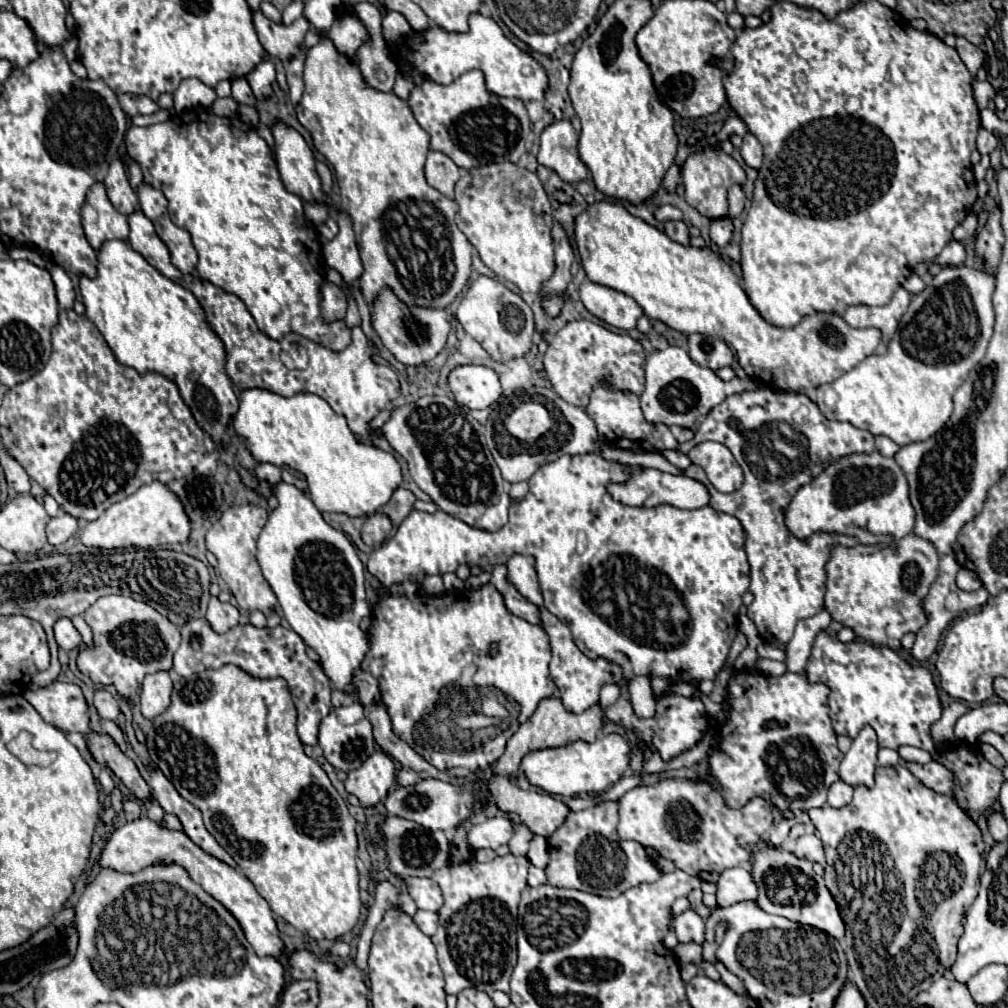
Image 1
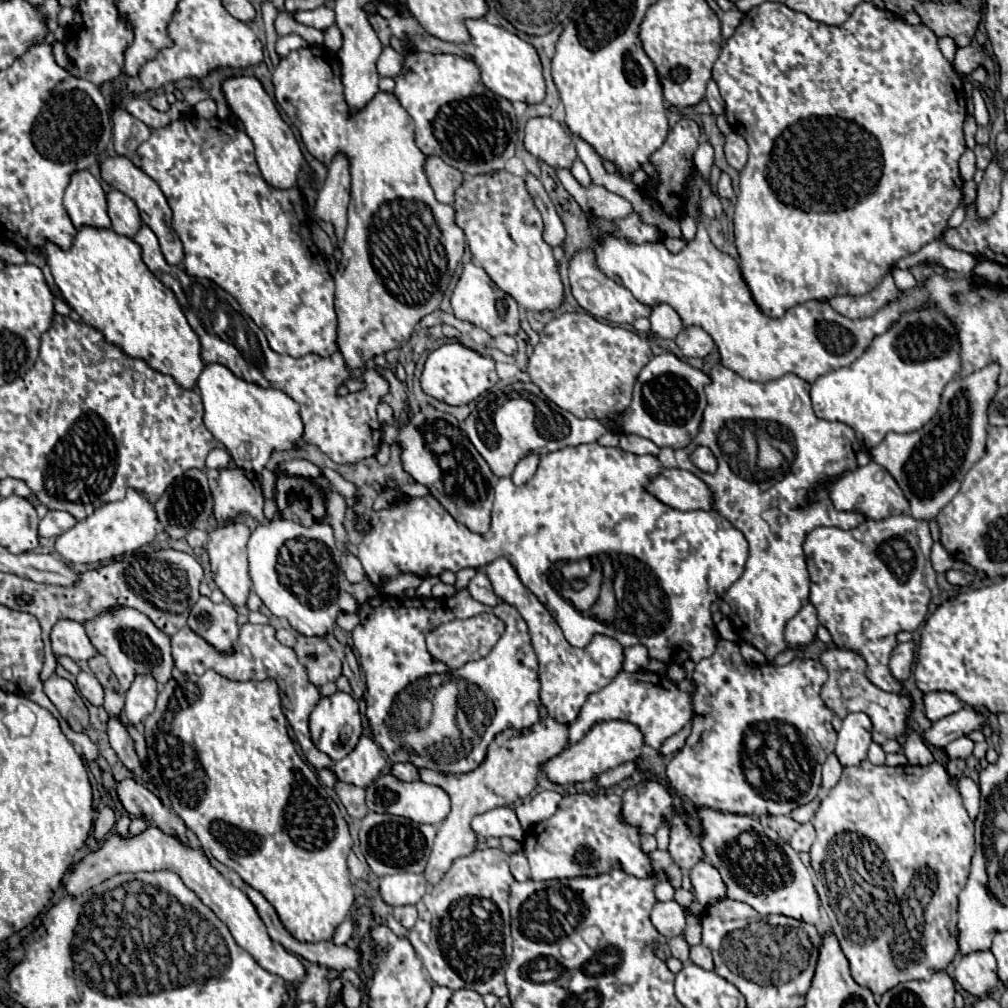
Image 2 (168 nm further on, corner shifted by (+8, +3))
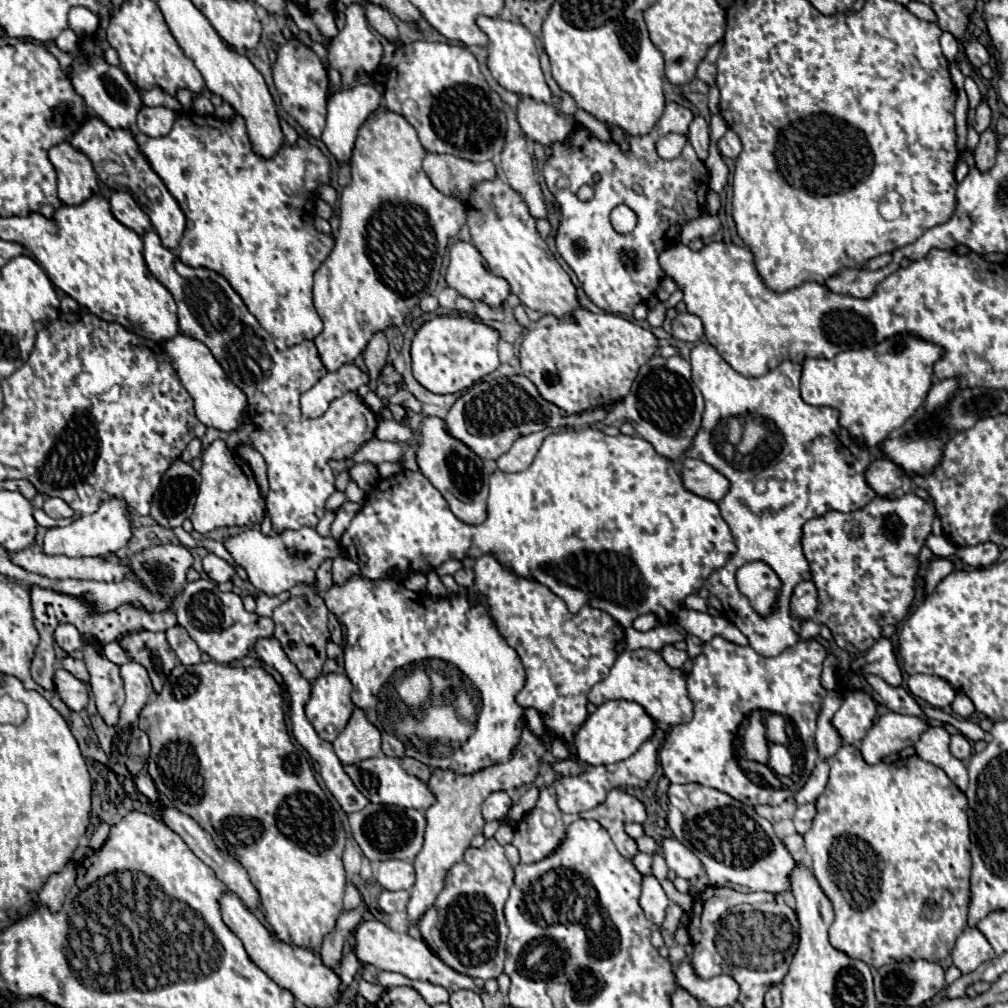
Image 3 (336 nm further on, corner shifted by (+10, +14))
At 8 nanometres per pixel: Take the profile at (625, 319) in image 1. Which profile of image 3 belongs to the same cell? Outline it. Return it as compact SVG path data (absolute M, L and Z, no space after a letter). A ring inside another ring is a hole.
M670 102L670 104L666 104L662 118L656 122L652 132L648 132L644 136L624 134L624 138L630 144L628 150L622 150L618 146L618 142L614 142L614 140L610 140L610 142L598 140L584 126L576 126L572 130L572 136L568 136L568 140L556 142L550 146L552 156L546 160L546 164L542 168L542 176L546 180L548 190L560 204L560 212L562 212L558 234L556 234L556 250L566 260L566 264L574 270L584 292L590 296L590 300L604 312L632 316L632 310L636 304L640 304L640 302L646 304L648 300L652 300L656 296L660 280L664 278L664 270L658 264L658 254L664 252L664 248L670 248L672 244L678 242L680 230L688 220L696 220L702 214L706 214L706 194L710 190L710 174L708 174L704 162L698 160L692 144L686 142L682 154L674 160L662 160L656 154L656 146L654 146L656 140L668 132L688 136L688 126L690 126L692 118L694 118L694 114L690 108ZM562 176L568 182L568 186L564 190L556 188L556 182ZM584 184L588 184L594 190L594 196L588 202L582 202L576 196L578 188ZM618 204L626 204L628 208L632 208L638 218L638 224L630 234L618 234L610 224L610 212Z

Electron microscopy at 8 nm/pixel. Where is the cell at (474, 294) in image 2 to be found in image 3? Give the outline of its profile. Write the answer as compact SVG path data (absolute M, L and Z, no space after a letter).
M458 240L450 248L446 282L462 296L470 300L486 302L488 306L500 306L510 294L508 282L504 278L494 276L486 268L484 258L474 244L462 240Z

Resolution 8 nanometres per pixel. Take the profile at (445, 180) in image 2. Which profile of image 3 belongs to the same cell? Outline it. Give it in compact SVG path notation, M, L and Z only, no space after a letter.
M428 152L424 156L422 168L442 194L458 196L462 202L468 200L470 190L476 184L484 180L494 180L498 176L498 168L490 160L470 162L452 154L436 154L436 152Z

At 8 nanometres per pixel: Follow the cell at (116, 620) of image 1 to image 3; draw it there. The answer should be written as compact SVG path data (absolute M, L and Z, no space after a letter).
M142 630L126 634L120 644L122 648L128 650L134 662L142 664L148 670L150 680L154 684L154 692L158 694L160 688L164 686L164 680L176 666L176 654L170 650L164 632Z

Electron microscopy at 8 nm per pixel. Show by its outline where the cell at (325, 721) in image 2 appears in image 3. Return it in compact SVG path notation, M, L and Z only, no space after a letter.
M330 672L312 682L312 696L306 704L306 716L320 738L334 742L352 714L352 682L346 674Z

